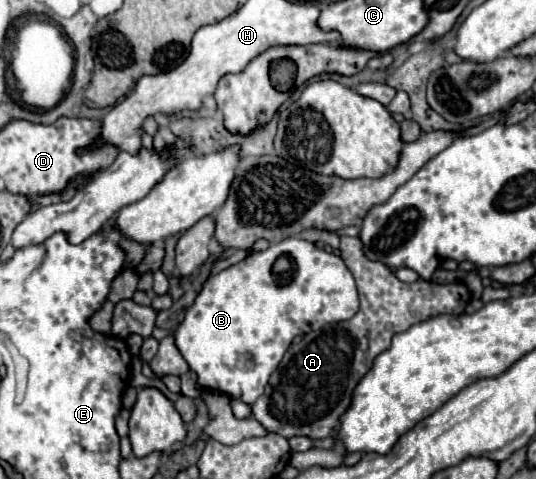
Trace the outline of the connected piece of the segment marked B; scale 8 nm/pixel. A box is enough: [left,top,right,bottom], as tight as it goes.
[175,238,357,404]

